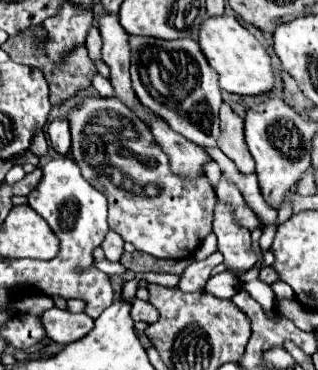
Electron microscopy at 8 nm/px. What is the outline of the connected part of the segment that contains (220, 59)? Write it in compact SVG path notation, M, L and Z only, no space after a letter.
M235 16L207 18L205 24L201 24L197 42L201 44L201 50L205 52L209 64L217 70L219 86L223 90L239 96L259 96L275 88L275 70L271 66L271 56Z

